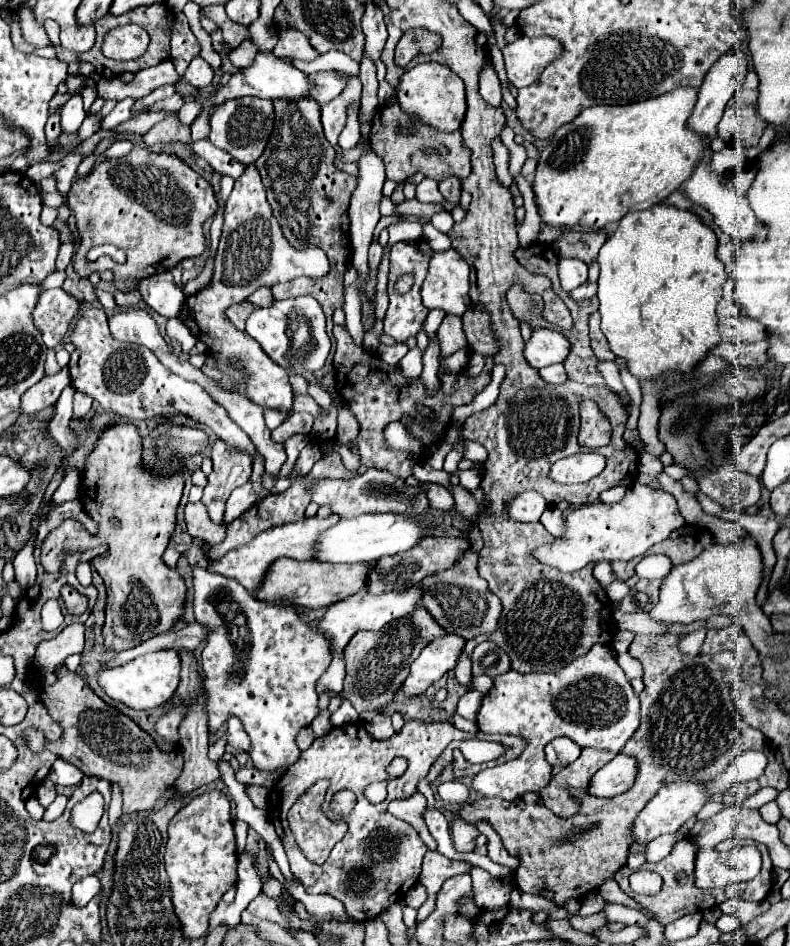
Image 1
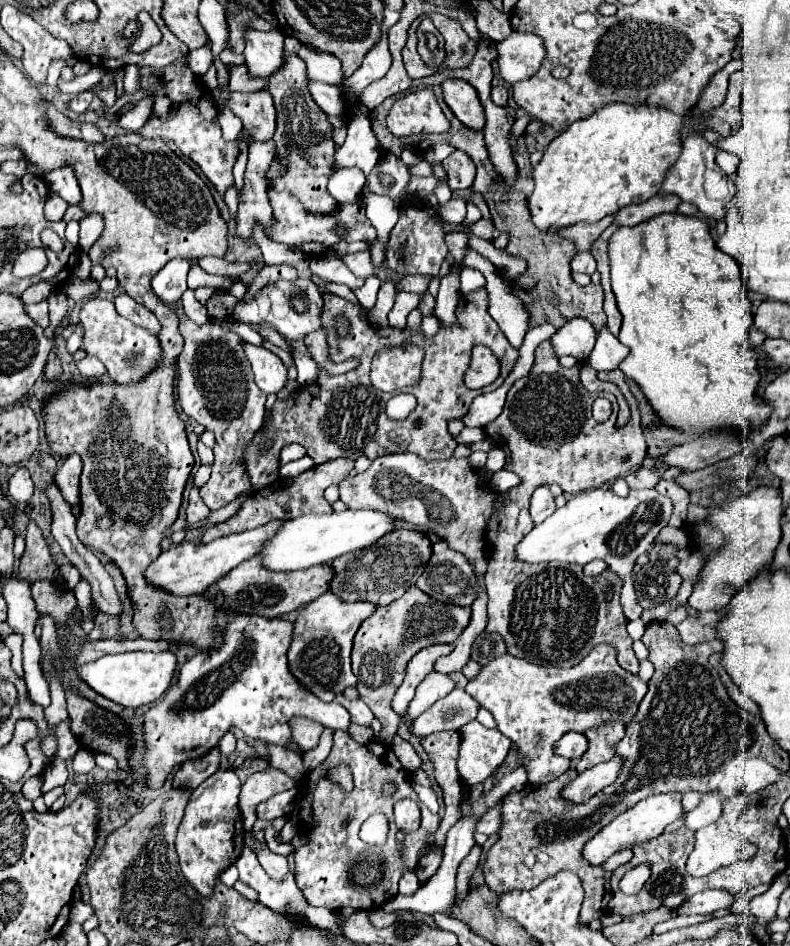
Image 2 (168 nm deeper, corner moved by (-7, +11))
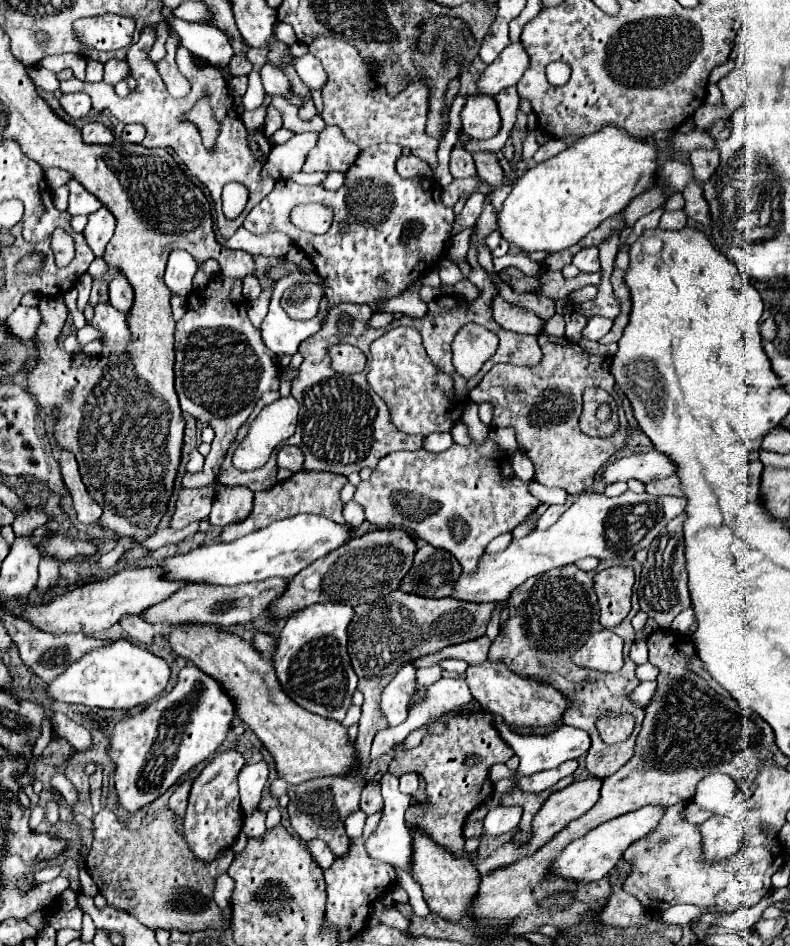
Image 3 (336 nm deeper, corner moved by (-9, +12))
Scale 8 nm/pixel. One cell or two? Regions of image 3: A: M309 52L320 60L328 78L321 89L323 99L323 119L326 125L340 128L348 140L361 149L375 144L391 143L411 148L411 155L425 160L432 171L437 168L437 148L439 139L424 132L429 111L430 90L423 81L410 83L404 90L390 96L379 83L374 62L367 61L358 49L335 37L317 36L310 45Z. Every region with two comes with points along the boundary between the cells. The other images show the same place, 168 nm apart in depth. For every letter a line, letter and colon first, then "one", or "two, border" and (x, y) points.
A: one

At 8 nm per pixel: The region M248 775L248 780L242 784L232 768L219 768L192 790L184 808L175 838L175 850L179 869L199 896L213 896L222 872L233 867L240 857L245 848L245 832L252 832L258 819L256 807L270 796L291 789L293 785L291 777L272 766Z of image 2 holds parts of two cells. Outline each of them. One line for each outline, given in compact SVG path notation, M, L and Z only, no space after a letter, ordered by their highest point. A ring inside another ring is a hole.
M269 766L265 770L249 773L248 780L241 785L239 795L239 811L245 832L252 832L258 817L256 807L270 796L292 788L291 777L286 773Z
M219 768L192 790L184 808L175 838L175 850L179 869L199 896L213 896L222 872L233 867L245 848L245 827L239 811L241 785L243 784L232 768Z

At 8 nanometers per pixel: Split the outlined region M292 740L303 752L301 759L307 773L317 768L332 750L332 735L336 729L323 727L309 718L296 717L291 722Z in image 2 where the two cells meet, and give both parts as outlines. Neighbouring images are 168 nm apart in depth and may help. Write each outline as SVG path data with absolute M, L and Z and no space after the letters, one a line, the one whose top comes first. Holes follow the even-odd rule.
M296 717L291 722L292 740L302 752L307 752L319 744L318 740L324 731L321 723L309 718Z
M325 727L322 735L320 735L317 747L314 747L314 749L307 752L303 752L301 755L301 759L303 760L302 764L307 773L310 773L317 768L330 754L330 751L332 750L332 735L335 730L336 729Z

